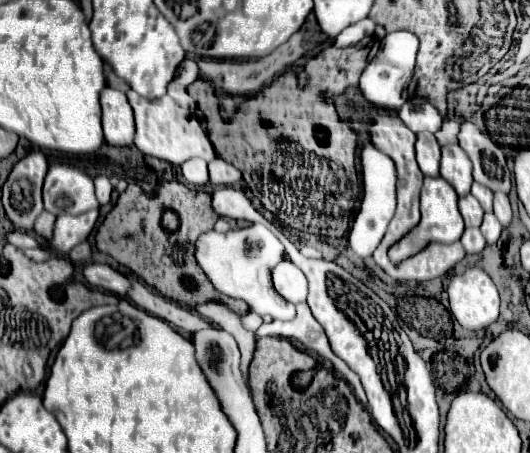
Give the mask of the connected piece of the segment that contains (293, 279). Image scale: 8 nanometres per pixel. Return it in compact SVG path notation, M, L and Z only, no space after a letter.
M283 259L281 263L277 263L273 267L271 275L273 275L275 291L283 299L287 299L291 303L301 303L307 299L307 279L301 269L291 265L291 261Z

